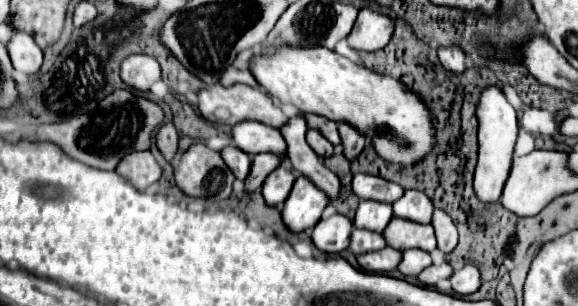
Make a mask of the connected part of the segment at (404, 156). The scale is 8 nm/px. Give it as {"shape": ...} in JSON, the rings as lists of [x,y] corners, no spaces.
{"shape":[[[276,44],[252,56],[250,72],[268,94],[281,102],[288,117],[312,113],[328,116],[330,120],[348,120],[348,124],[356,124],[364,134],[370,132],[370,142],[388,162],[414,164],[432,148],[434,132],[430,112],[424,108],[420,96],[414,96],[414,92],[406,90],[398,80],[370,72],[334,50]]]}

